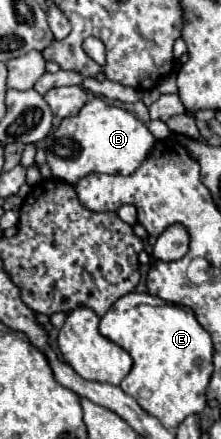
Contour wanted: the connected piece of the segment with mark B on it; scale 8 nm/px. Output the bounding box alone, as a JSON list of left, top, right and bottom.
[45,97,157,185]

